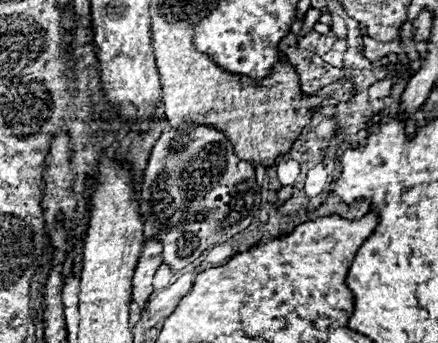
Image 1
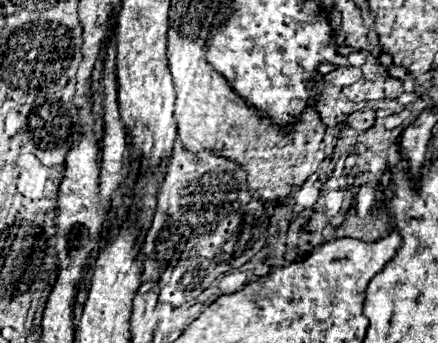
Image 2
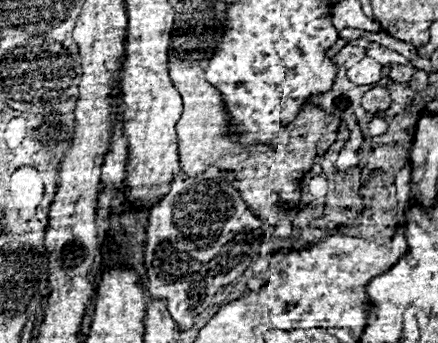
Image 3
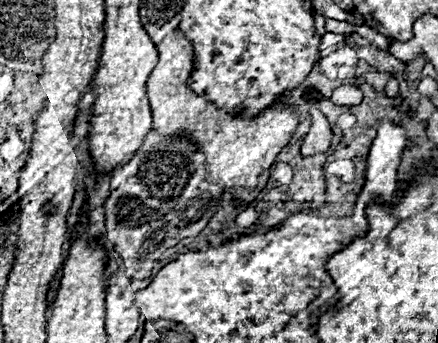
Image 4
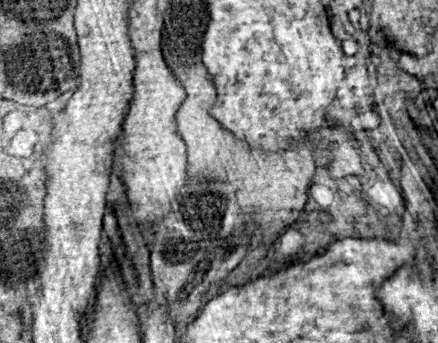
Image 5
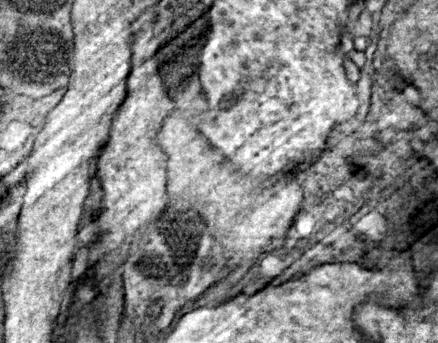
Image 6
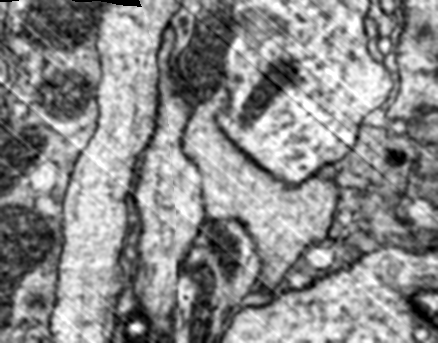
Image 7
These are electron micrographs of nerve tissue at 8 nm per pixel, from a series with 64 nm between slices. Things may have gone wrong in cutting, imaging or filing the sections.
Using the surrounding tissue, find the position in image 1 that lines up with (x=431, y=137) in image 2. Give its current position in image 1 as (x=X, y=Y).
(x=425, y=109)

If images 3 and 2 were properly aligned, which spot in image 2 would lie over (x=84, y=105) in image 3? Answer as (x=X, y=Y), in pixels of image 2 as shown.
(x=83, y=94)

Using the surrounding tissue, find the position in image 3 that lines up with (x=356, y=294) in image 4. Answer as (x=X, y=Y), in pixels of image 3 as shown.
(x=404, y=317)

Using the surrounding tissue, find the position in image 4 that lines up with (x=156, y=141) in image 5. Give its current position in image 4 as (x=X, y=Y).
(x=121, y=104)

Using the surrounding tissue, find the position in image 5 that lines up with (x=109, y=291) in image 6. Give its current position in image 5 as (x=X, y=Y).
(x=137, y=281)

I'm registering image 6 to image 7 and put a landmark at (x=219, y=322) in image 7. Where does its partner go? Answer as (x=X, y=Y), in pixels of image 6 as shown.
(x=170, y=320)

